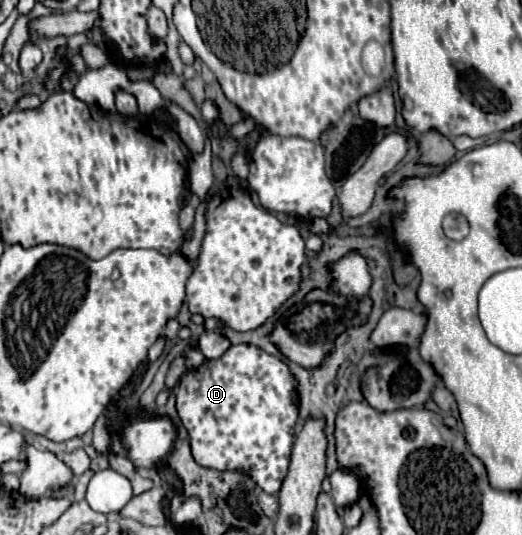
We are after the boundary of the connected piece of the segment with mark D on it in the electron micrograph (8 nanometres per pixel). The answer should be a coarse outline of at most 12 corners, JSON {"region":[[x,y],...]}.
{"region":[[251,344],[187,370],[193,458],[271,494],[297,382]]}

